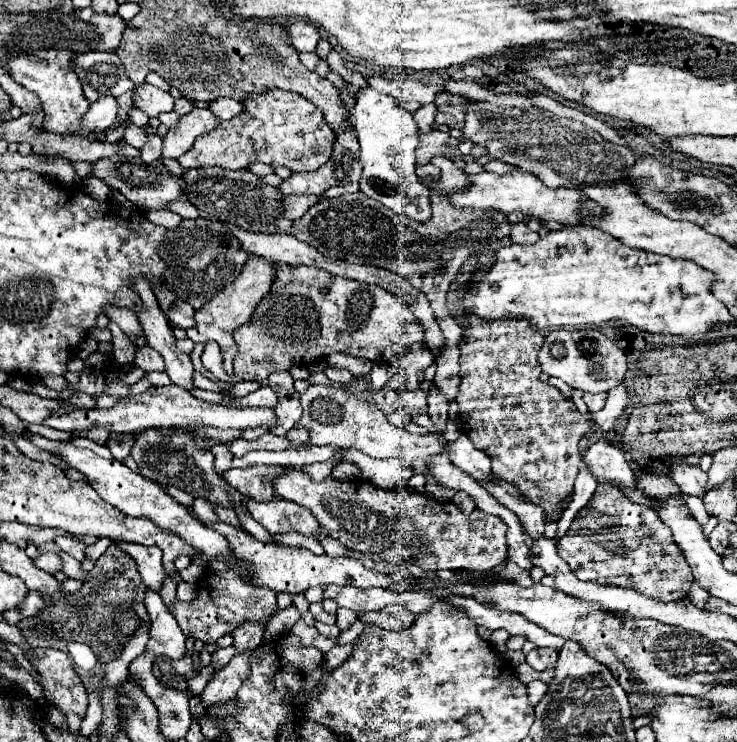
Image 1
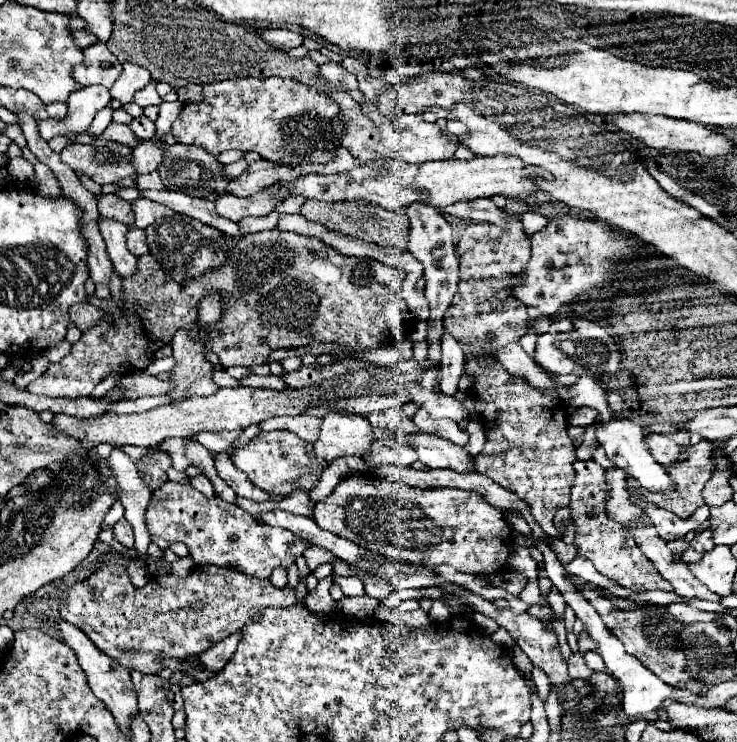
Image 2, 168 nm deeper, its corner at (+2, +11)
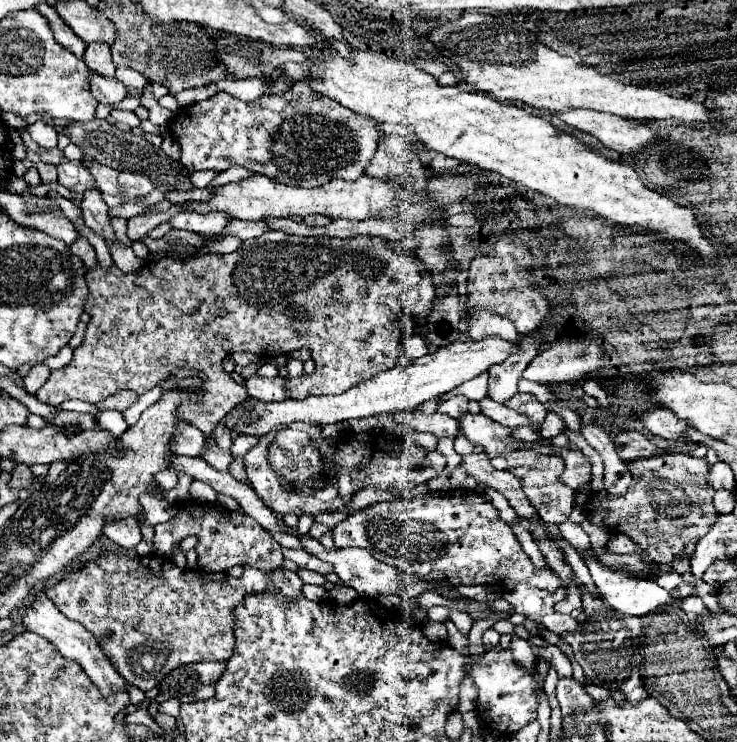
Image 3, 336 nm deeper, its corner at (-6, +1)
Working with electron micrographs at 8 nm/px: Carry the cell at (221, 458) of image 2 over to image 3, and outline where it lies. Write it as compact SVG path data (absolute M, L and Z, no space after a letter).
M218 422L214 432L208 436L210 444L206 448L206 452L202 454L202 458L214 466L216 470L222 470L222 472L228 472L228 466L232 462L232 456L230 456L230 446L232 446L232 438L230 438L230 430Z

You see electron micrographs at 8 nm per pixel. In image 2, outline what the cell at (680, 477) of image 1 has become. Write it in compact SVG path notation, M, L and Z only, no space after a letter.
M648 434L648 448L652 456L666 468L678 464L678 456L682 452L682 446L678 446L674 440L670 440L664 434Z

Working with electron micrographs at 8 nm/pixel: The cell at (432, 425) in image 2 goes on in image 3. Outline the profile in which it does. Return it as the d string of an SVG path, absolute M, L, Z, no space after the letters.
M408 412L408 424L414 426L416 430L422 430L422 432L432 432L436 434L438 438L442 436L458 436L458 426L456 426L456 420L446 416L446 414L440 414L440 412L434 412L434 414L422 414L422 412Z

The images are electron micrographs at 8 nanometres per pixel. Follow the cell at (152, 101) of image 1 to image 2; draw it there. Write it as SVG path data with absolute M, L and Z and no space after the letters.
M124 62L124 72L122 76L114 82L114 86L110 88L110 95L122 104L132 104L134 102L134 94L142 88L146 88L146 84L152 82L152 76L146 68L138 66L138 64L130 64Z

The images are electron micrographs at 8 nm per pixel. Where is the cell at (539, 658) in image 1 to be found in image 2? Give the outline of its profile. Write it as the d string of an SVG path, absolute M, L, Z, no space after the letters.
M534 666L532 670L532 679L538 689L540 699L545 702L550 693L550 683L547 675L540 668Z

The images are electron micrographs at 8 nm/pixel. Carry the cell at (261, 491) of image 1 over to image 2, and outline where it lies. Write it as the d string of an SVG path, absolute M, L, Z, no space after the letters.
M274 430L274 432L262 432L258 436L254 436L248 446L238 448L234 452L230 452L230 460L236 468L240 468L248 480L262 488L264 492L270 494L280 494L286 496L290 494L290 490L298 488L298 484L302 484L302 488L312 490L316 480L320 478L320 470L326 464L312 464L310 452L308 452L308 444L302 442L294 432L288 430Z

